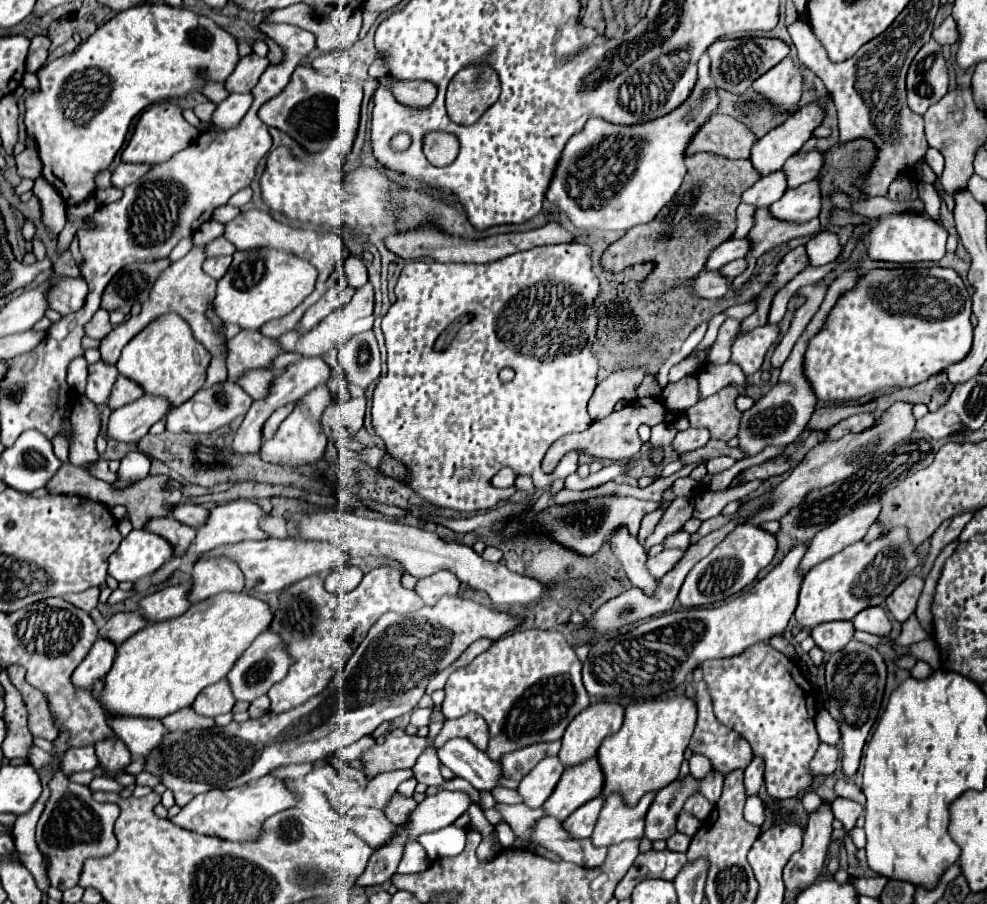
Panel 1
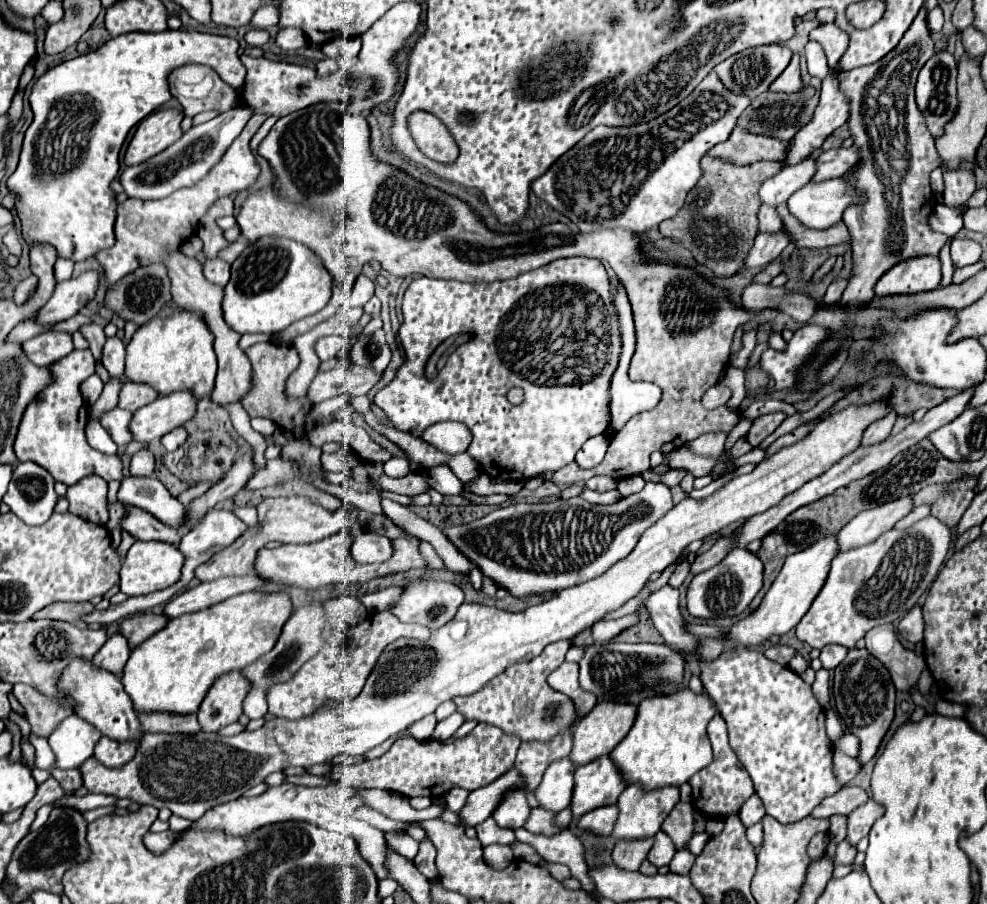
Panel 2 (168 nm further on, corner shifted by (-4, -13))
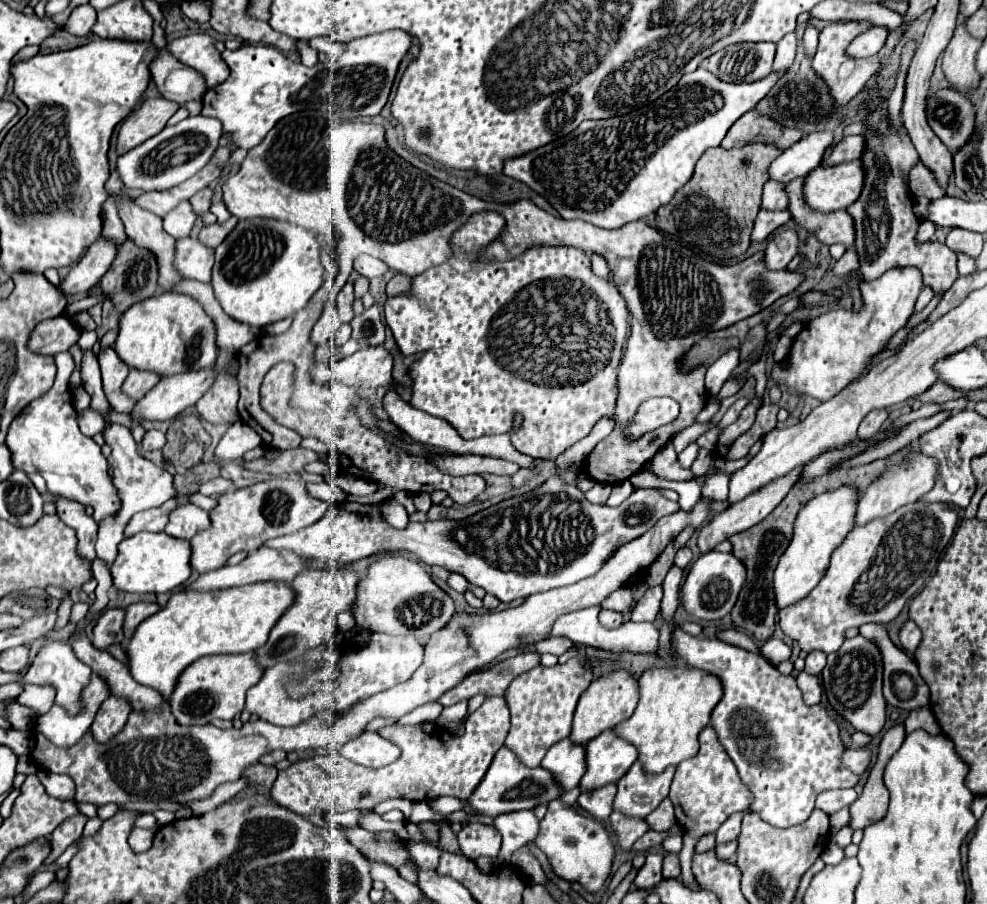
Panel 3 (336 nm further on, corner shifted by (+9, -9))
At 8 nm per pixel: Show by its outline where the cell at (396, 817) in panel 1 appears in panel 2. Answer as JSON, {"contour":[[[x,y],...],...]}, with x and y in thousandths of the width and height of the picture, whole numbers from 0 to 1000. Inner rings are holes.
{"contour":[[[430,929],[430,931],[426,934],[424,947],[419,949],[419,956],[421,956],[421,960],[424,960],[436,976],[442,976],[442,973],[444,973],[444,965],[442,965],[440,949],[442,949],[442,938],[440,938],[434,929]]]}

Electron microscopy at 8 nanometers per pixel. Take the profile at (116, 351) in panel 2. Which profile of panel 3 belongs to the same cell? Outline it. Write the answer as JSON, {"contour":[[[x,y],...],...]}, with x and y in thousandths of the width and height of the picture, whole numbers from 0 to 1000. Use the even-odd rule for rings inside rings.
{"contour":[[[110,383],[110,385],[102,385],[100,387],[100,403],[102,403],[102,416],[104,416],[104,431],[106,438],[110,442],[110,447],[119,454],[119,456],[133,456],[137,442],[129,440],[123,434],[123,425],[129,418],[129,403],[119,394],[119,389]]]}

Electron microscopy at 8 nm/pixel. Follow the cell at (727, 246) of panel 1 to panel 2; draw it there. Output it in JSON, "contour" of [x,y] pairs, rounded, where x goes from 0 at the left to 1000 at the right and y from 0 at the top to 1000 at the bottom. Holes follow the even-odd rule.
{"contour":[[[794,254],[788,257],[772,257],[766,261],[766,268],[760,277],[760,283],[756,285],[754,296],[768,296],[768,294],[776,294],[782,288],[786,288],[790,283],[790,279],[798,272],[800,261]]]}

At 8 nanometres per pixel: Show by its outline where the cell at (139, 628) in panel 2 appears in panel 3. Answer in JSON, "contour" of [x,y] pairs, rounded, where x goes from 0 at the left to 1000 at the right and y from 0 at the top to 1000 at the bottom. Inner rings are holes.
{"contour":[[[139,666],[127,673],[127,688],[125,688],[125,699],[127,699],[127,708],[131,708],[137,699],[137,695],[151,681],[155,681],[161,675],[159,668],[151,668],[151,666]]]}

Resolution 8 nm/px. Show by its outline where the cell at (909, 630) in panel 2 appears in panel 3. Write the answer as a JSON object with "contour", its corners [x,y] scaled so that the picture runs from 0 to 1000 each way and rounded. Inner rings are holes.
{"contour":[[[919,686],[915,688],[915,692],[911,695],[911,708],[913,708],[913,715],[917,721],[925,723],[931,708],[933,708],[933,697],[929,695],[929,690],[925,686]]]}

